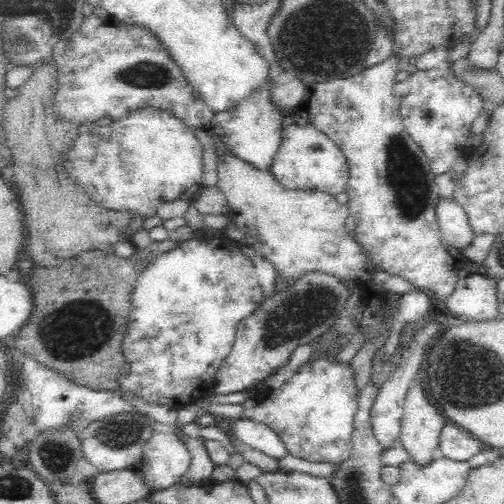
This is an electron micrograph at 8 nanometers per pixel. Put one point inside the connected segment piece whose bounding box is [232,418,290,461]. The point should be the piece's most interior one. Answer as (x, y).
(260, 436)

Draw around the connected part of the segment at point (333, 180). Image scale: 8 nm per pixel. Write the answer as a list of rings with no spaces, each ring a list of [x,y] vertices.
[[[303,116],[295,124],[283,126],[281,144],[270,162],[270,173],[285,190],[318,191],[335,196],[346,191],[350,172],[342,149]]]

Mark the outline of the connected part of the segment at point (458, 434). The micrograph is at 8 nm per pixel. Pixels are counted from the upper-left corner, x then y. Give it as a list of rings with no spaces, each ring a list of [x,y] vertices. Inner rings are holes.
[[[448,422],[440,435],[439,448],[444,457],[454,461],[468,461],[481,451],[482,442],[464,431],[462,427]]]

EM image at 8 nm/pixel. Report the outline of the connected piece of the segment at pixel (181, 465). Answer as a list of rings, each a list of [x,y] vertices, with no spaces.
[[[154,431],[150,440],[144,444],[141,460],[135,465],[135,469],[141,474],[143,480],[152,490],[168,488],[179,482],[185,476],[190,466],[190,453],[174,432]]]

